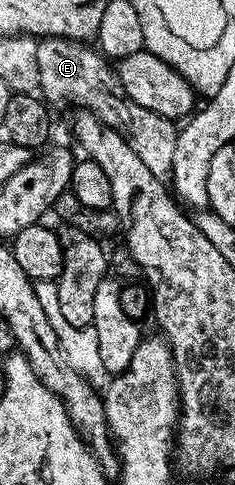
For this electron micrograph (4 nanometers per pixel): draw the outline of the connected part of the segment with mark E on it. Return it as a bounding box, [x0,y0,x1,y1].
[37,37,178,179]

